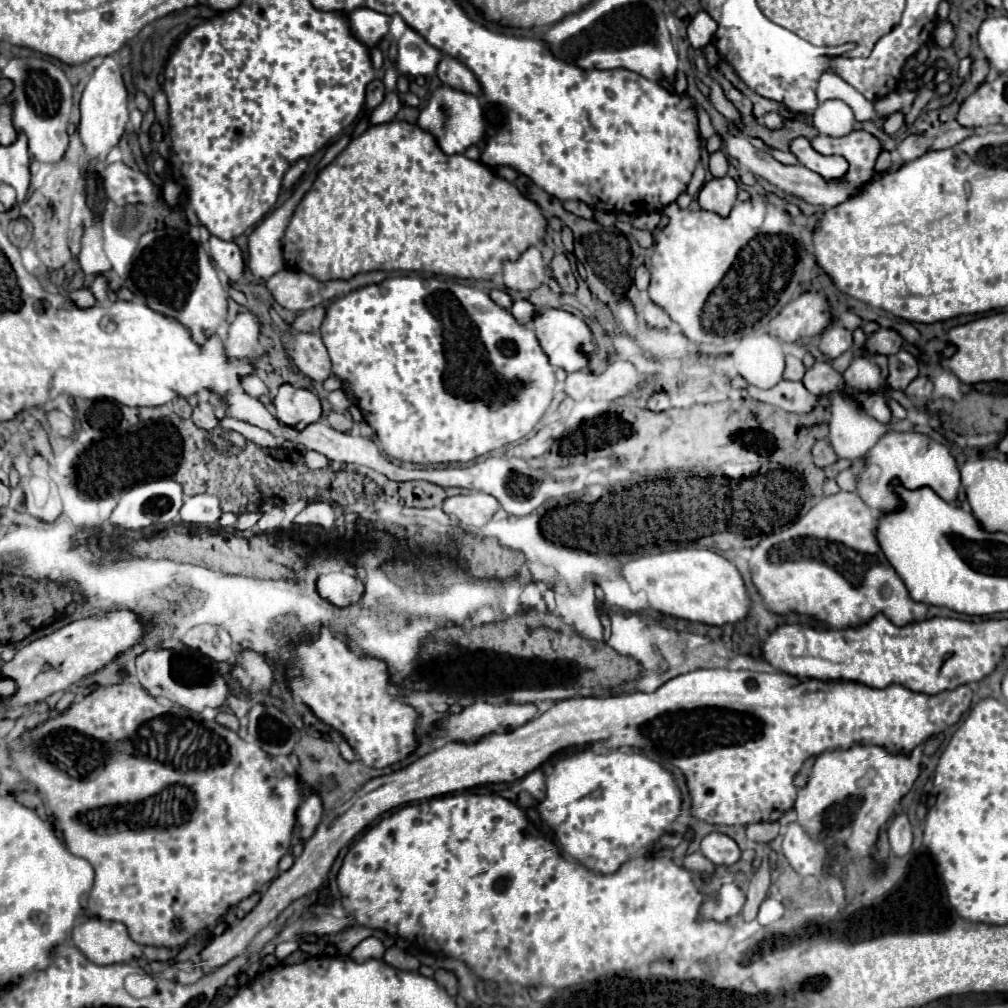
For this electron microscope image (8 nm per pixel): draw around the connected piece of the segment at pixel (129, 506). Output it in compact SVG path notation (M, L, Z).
M152 480L127 489L122 494L118 506L114 508L110 522L118 524L120 528L132 528L132 530L140 530L150 524L164 524L164 522L174 524L178 522L178 512L182 504L184 504L184 494L180 484L176 484L174 480Z

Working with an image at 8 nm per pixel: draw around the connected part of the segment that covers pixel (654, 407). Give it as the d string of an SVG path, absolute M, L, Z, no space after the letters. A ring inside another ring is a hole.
M658 390L658 392L652 392L648 396L648 404L646 404L648 410L652 412L662 412L666 408L670 408L670 398L668 398L668 392L664 390Z

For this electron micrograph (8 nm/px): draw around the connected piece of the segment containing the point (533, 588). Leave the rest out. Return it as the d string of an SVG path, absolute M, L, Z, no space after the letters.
M530 582L530 584L524 588L522 596L520 596L520 606L522 606L522 608L532 608L532 606L540 606L540 604L542 604L540 588L538 588L538 584Z

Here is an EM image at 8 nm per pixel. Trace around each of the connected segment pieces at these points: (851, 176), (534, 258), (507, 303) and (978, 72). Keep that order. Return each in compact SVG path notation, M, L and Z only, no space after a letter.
M854 130L842 138L816 136L810 140L810 144L824 156L844 156L848 160L848 176L844 176L844 180L852 184L864 184L872 178L876 158L882 152L880 140L864 130Z
M538 248L526 250L516 262L504 262L504 284L512 290L530 292L546 282L546 268Z
M492 290L490 292L490 298L496 302L496 304L500 304L502 308L506 308L506 310L510 310L512 308L512 298L510 298L510 294L508 292L502 292L502 290Z
M978 58L978 60L974 60L974 64L972 64L972 84L980 86L980 84L984 82L984 78L986 78L988 70L990 70L990 64L988 64L988 60L984 60L984 58Z

